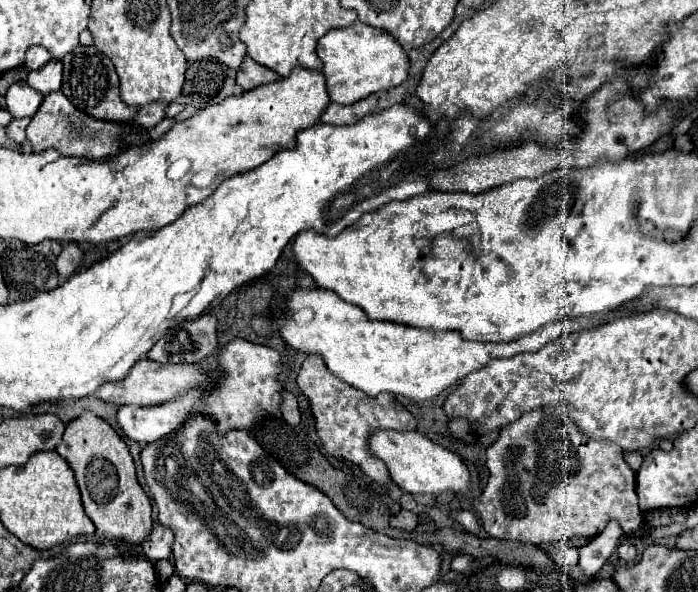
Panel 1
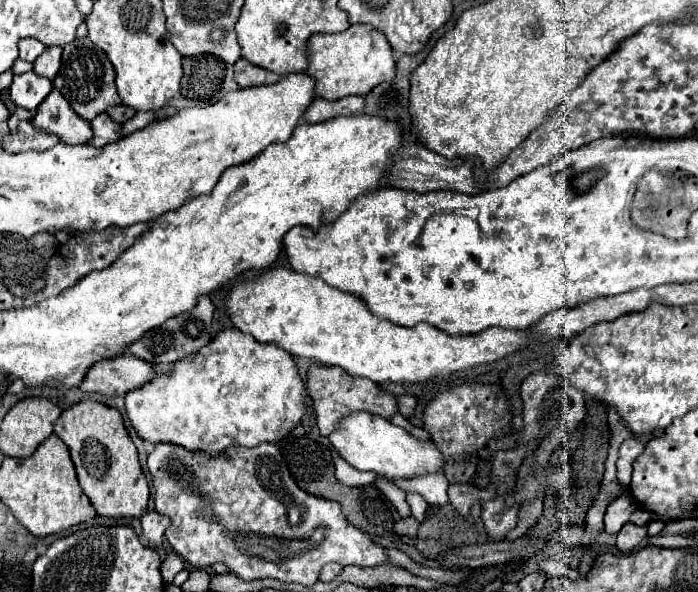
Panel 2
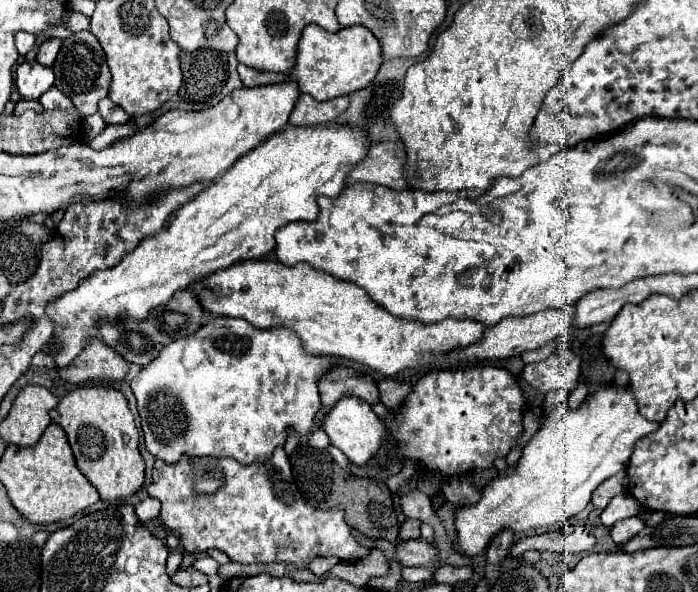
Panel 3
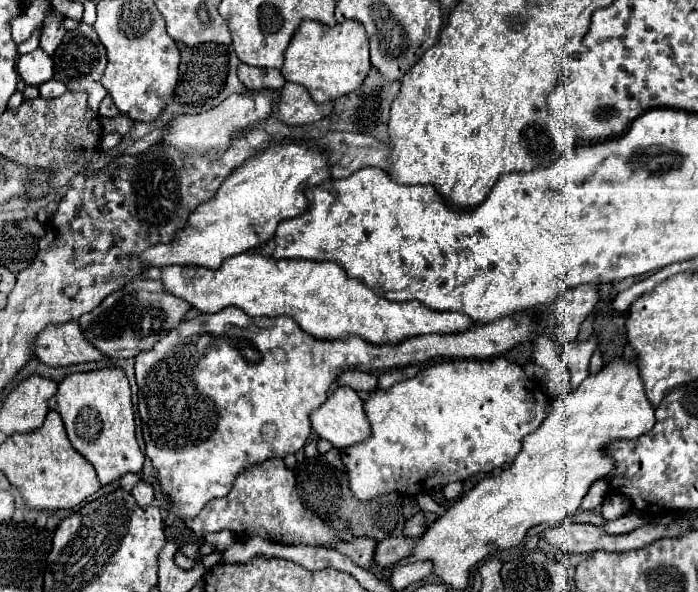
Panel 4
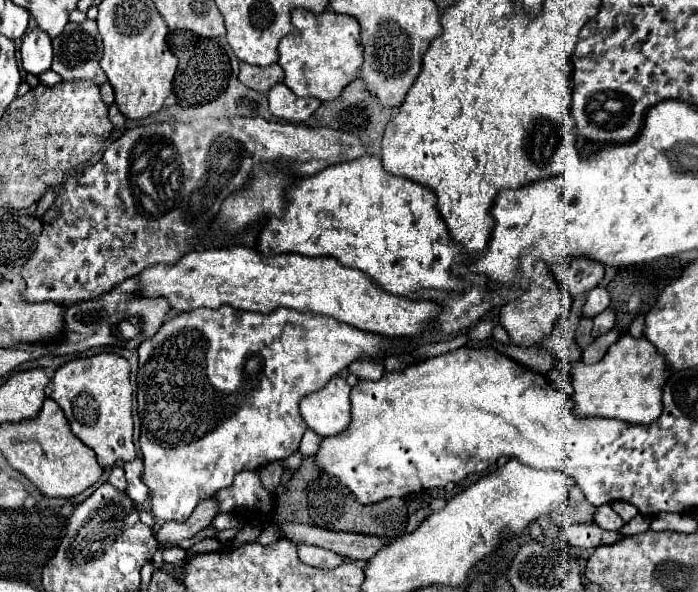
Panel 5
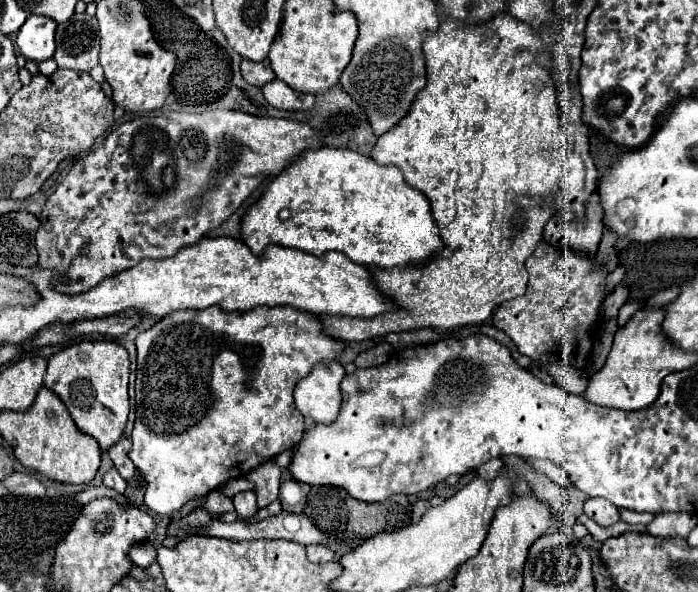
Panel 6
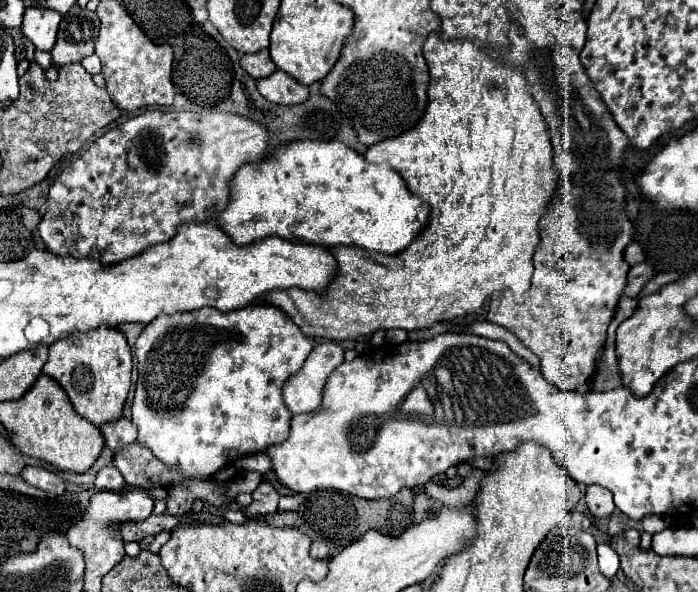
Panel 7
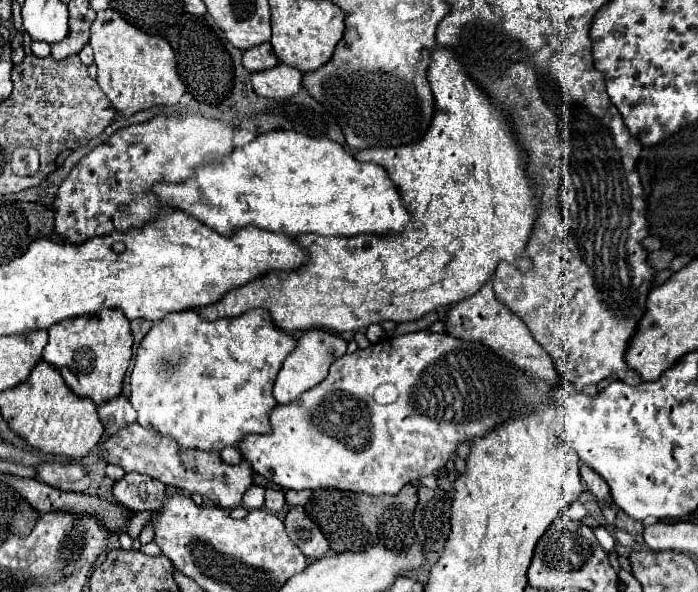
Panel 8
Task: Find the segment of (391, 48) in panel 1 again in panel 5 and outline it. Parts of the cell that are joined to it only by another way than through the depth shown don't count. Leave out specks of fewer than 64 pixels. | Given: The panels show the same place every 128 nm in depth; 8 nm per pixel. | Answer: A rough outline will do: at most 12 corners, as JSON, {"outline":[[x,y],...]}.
{"outline":[[292,12],[278,64],[296,96],[336,100],[362,68],[360,24]]}

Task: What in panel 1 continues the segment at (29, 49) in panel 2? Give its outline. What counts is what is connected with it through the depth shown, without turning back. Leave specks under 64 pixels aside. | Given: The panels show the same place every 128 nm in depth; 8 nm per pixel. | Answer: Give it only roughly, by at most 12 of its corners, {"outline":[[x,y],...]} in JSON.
{"outline":[[42,46],[26,52],[26,70],[38,70],[52,60]]}

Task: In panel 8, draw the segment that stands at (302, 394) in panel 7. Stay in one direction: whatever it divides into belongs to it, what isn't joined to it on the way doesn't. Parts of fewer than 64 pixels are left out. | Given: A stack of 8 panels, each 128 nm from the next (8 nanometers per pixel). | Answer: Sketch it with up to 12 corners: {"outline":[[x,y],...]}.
{"outline":[[308,330],[276,376],[274,398],[294,404],[346,354],[336,334]]}

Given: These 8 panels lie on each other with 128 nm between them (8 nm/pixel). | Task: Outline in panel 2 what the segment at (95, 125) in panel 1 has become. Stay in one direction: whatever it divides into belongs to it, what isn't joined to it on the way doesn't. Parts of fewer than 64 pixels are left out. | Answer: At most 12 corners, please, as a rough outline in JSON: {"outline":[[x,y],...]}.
{"outline":[[56,88],[38,106],[32,124],[66,144],[90,144],[82,120]]}

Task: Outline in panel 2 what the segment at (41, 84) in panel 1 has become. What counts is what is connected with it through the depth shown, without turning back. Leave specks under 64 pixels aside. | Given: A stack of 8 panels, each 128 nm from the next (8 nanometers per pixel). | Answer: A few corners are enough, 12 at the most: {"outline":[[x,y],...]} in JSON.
{"outline":[[46,48],[34,62],[34,72],[54,80],[62,48]]}

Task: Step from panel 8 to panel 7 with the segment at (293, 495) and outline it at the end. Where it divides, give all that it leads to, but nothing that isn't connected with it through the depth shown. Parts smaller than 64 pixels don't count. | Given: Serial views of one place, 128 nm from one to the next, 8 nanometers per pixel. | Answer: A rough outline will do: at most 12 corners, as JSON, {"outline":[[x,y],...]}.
{"outline":[[280,496],[278,512],[298,510],[304,496]]}

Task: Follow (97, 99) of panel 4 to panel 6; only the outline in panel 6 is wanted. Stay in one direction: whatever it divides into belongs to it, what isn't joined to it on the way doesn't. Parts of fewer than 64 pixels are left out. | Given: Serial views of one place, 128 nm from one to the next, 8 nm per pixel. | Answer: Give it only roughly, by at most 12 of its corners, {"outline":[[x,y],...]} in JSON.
{"outline":[[74,14],[56,32],[58,68],[90,72],[100,52],[98,20]]}

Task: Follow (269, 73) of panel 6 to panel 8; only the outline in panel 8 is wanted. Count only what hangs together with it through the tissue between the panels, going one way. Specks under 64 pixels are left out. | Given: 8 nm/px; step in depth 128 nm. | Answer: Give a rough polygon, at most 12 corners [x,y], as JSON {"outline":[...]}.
{"outline":[[270,42],[244,52],[250,72],[278,66]]}

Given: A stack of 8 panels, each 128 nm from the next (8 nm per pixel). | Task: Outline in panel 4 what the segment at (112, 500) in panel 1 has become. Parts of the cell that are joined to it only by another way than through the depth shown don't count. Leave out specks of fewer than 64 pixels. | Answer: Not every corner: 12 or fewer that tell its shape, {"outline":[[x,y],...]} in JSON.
{"outline":[[120,368],[70,374],[48,404],[102,486],[142,470]]}

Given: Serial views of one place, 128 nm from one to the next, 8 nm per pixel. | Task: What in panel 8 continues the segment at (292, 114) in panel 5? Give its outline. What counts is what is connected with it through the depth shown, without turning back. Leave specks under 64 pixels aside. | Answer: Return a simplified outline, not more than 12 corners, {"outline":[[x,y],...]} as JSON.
{"outline":[[286,64],[254,72],[258,96],[284,100],[300,92],[302,72]]}

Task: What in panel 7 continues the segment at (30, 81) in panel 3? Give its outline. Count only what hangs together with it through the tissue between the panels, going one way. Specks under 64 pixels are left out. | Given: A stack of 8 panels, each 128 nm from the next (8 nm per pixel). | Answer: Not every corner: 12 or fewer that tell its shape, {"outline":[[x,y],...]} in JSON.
{"outline":[[28,8],[22,36],[36,50],[52,50],[62,16],[54,10]]}

